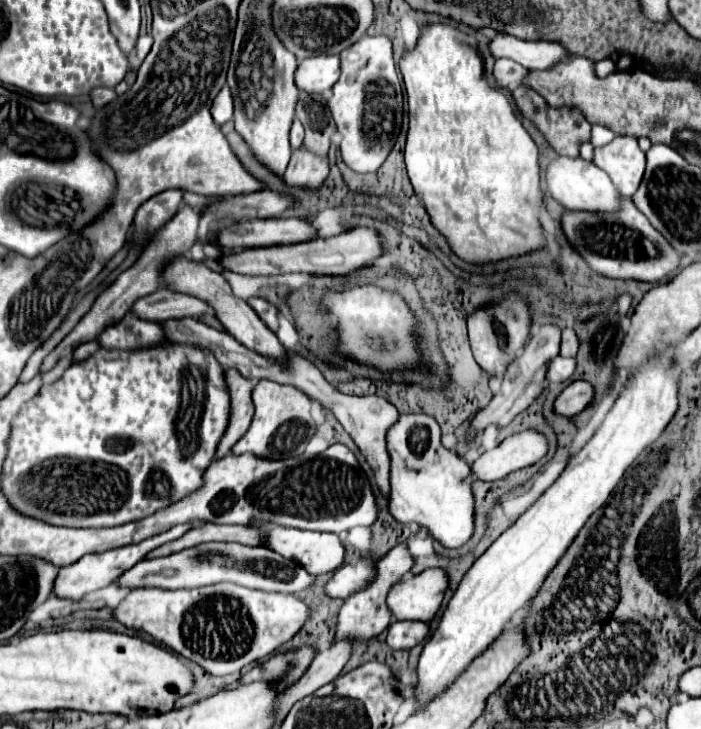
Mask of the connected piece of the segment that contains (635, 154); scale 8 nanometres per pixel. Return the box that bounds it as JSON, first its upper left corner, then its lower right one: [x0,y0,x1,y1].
[592,134,646,196]

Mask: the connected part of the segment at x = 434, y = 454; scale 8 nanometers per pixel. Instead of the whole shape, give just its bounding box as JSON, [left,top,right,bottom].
[388,414,474,548]

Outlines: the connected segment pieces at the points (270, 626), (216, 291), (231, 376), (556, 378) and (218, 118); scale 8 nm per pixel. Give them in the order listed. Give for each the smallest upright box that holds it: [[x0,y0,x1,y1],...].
[[114,582,308,676],[164,256,286,364],[214,368,254,460],[548,356,576,384],[212,86,232,126]]

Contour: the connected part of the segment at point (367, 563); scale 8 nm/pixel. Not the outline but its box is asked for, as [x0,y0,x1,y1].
[324,558,374,598]

